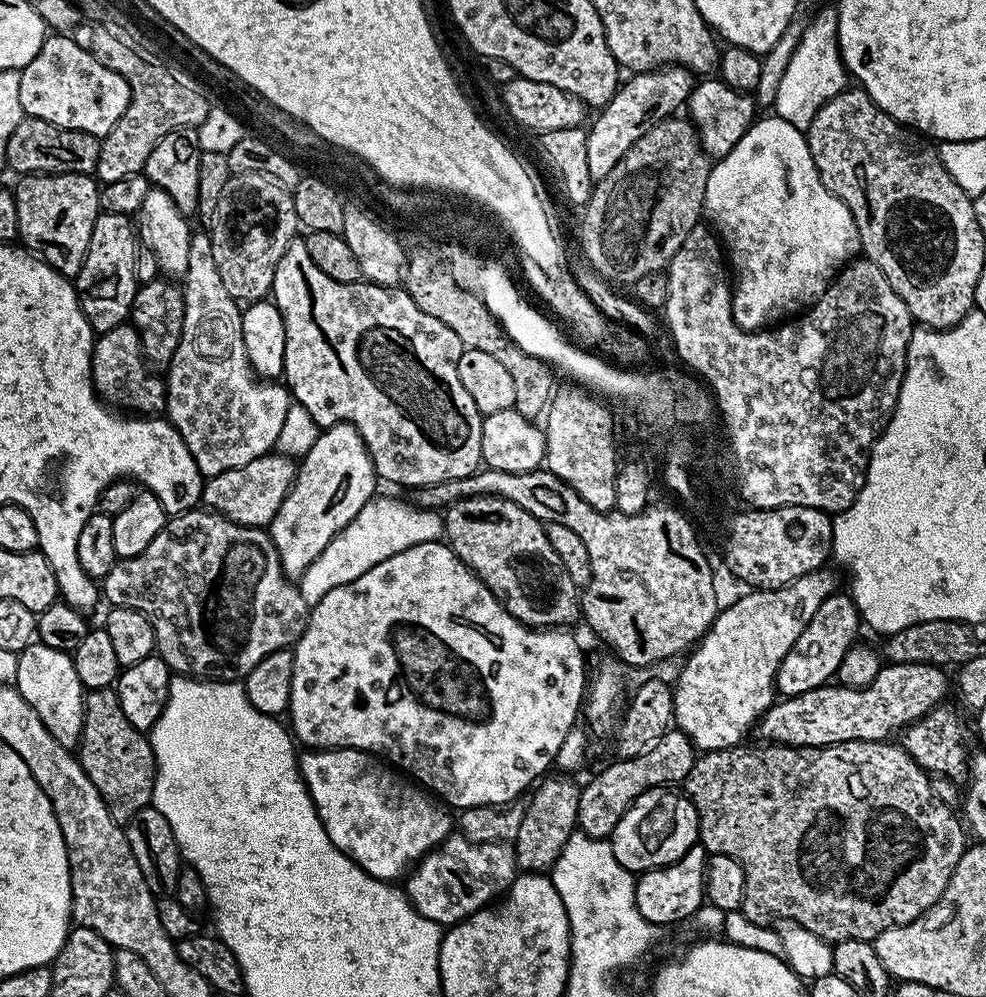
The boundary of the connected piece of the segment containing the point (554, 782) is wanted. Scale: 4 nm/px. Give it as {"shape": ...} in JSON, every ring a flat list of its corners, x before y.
{"shape":[[548,774,535,785,531,793,532,801,524,804,524,817,518,826,518,834,514,841,516,850,516,866,521,873,547,873,558,862,566,842,570,842,578,825,578,798,581,785,575,784,568,774]]}

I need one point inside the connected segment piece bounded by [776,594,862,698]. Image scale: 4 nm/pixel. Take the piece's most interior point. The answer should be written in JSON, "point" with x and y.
{"point":[812,662]}

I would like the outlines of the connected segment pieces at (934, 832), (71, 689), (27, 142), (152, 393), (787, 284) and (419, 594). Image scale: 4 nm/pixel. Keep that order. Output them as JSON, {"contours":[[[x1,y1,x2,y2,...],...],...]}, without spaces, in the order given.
{"contours":[[[851,740,831,744,829,748,791,748,785,744,768,742,760,746,764,748,737,746,697,755,690,774,682,781,682,788,698,814,699,843,705,853,726,854,734,858,738,866,742,866,742,874,746,874,746,894,742,911,750,922,767,925,771,916,777,916,778,919,784,920,780,922,802,926,810,930,810,934,829,942,875,941,878,934,896,927,897,924,909,924,910,921,917,920,940,901,954,874,954,866,958,866,964,853,966,828,957,813,956,817,938,797,932,796,929,773,920,768,918,762,914,762,914,758,910,758,910,754,899,743,892,743,896,742]],[[33,642,16,659,14,686,38,713,54,740,63,748,75,749,80,742,84,725,84,698,86,690,74,670,72,657,67,652,53,650,45,644]],[[25,116,6,142,6,164,19,174,92,174,98,166,100,140,82,130,70,130]],[[131,322,114,326,114,330,101,332,93,339,90,370,92,386,105,405,129,408,132,414,160,414,165,411,168,397,165,377,144,357,140,335]],[[768,114,764,117,766,117,765,120,763,118,757,119,749,126,746,134,734,146,734,150,730,150,730,154,719,157,713,163,712,173,706,182,706,194,704,195,704,212,707,219,708,216,712,219,713,225,711,224,711,227,718,233,727,255,728,252,732,255,732,264,730,260,730,272,734,277,734,283,731,285,732,317,738,322,740,328,744,328,748,332,759,332,769,326,779,325,785,318,795,317,811,308,818,298,822,298,826,289,832,285,832,281,836,279,841,268,845,267,860,252,858,226,854,226,854,218,846,205,834,194,830,194,830,190,826,190,826,186,820,181,820,175,814,166,814,158,808,149,807,135,801,129,790,126,790,122,783,120,779,114]],[[435,540,434,542,426,542,422,546,410,546,406,550,402,550,402,554,394,554,394,558,386,558,386,562,378,562,378,566,366,570,366,574,362,574,362,578,354,578,354,582,343,584,334,590,330,590,330,594,326,594,322,598,322,602,318,602,311,609,306,630,301,634,300,639,297,640,294,645,292,689,290,690,289,704,286,711,288,716,292,715,290,731,293,737,295,737,301,745,304,743,303,747,308,750,319,750,321,748,357,748,360,752,373,753,377,757,391,762,401,773,407,774,415,783,423,786,429,793,439,797,445,805,451,806,456,810,463,810,465,808,487,808,498,804,510,804,519,801,521,799,520,795,522,795,524,791,527,793,529,789,553,767,558,750,562,746,562,742,566,742,566,734,570,734,570,730,577,727,578,717,581,715,582,705,586,700,584,652,580,649,579,642,568,632,571,631,537,630,529,628,528,625,522,623,521,620,515,620,514,617,506,611,503,603,496,599,492,591,453,554,447,543]]]}

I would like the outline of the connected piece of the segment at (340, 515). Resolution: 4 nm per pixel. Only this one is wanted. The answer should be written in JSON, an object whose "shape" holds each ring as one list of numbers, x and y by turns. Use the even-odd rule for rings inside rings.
{"shape":[[342,423,323,429,318,442,314,442,314,446,310,446,310,450,299,461,294,482,270,525,270,535,278,550,280,565,289,581,299,581,299,576,306,575,308,567,311,564,313,567,328,552,330,542,336,535,356,517,358,510,362,510,368,500,377,495,376,484,376,467,372,465,362,434,358,434,354,425]]}

